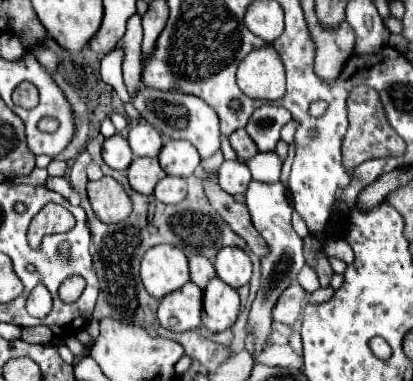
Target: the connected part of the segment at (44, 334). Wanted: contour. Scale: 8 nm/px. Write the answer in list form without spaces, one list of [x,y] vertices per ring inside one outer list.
[[[28,327],[28,329],[22,329],[22,339],[26,343],[42,343],[42,345],[48,345],[52,341],[52,331],[48,327]]]

